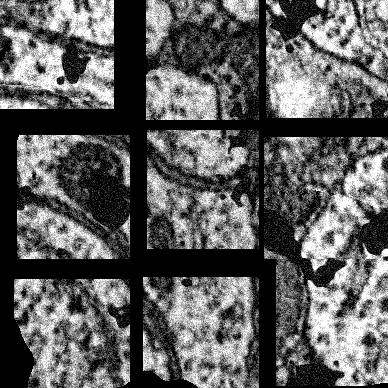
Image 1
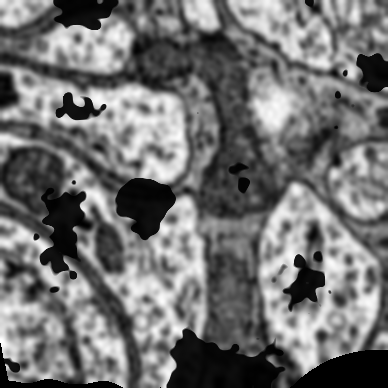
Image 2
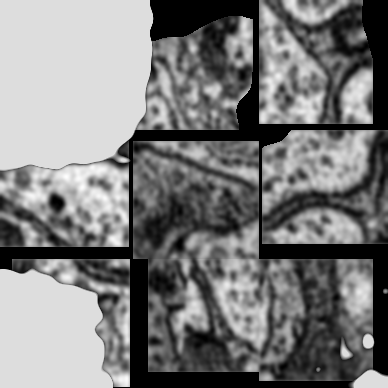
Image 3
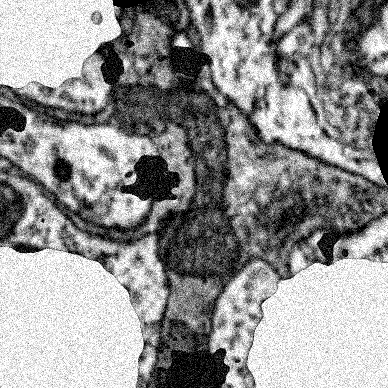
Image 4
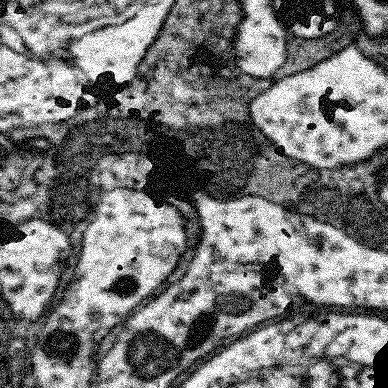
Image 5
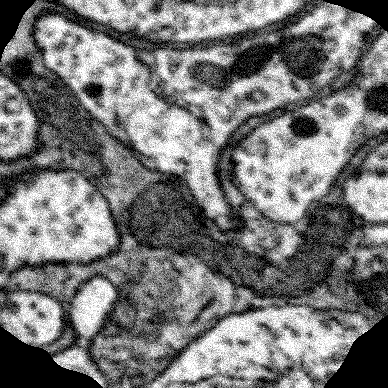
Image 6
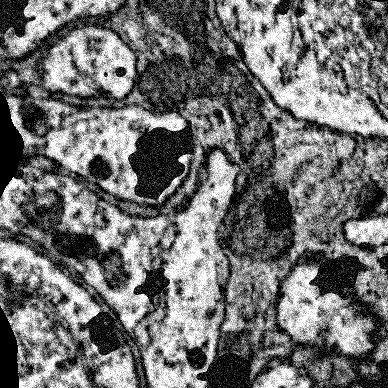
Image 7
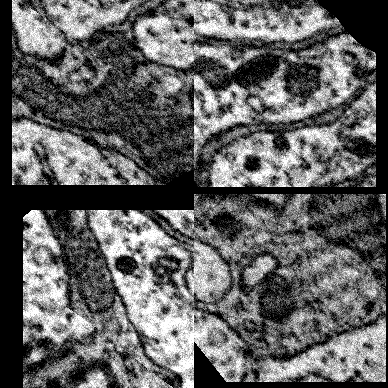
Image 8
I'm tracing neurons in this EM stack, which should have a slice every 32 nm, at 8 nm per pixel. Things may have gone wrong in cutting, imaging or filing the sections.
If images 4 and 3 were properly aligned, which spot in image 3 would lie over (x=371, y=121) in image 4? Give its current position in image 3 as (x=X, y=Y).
(x=230, y=121)

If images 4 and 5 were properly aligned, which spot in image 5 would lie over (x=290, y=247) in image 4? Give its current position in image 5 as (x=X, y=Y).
(x=238, y=72)

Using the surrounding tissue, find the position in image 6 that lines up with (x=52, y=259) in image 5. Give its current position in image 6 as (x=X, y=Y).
(x=362, y=178)

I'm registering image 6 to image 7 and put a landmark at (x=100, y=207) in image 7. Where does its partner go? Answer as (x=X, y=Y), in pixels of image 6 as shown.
(x=272, y=103)

